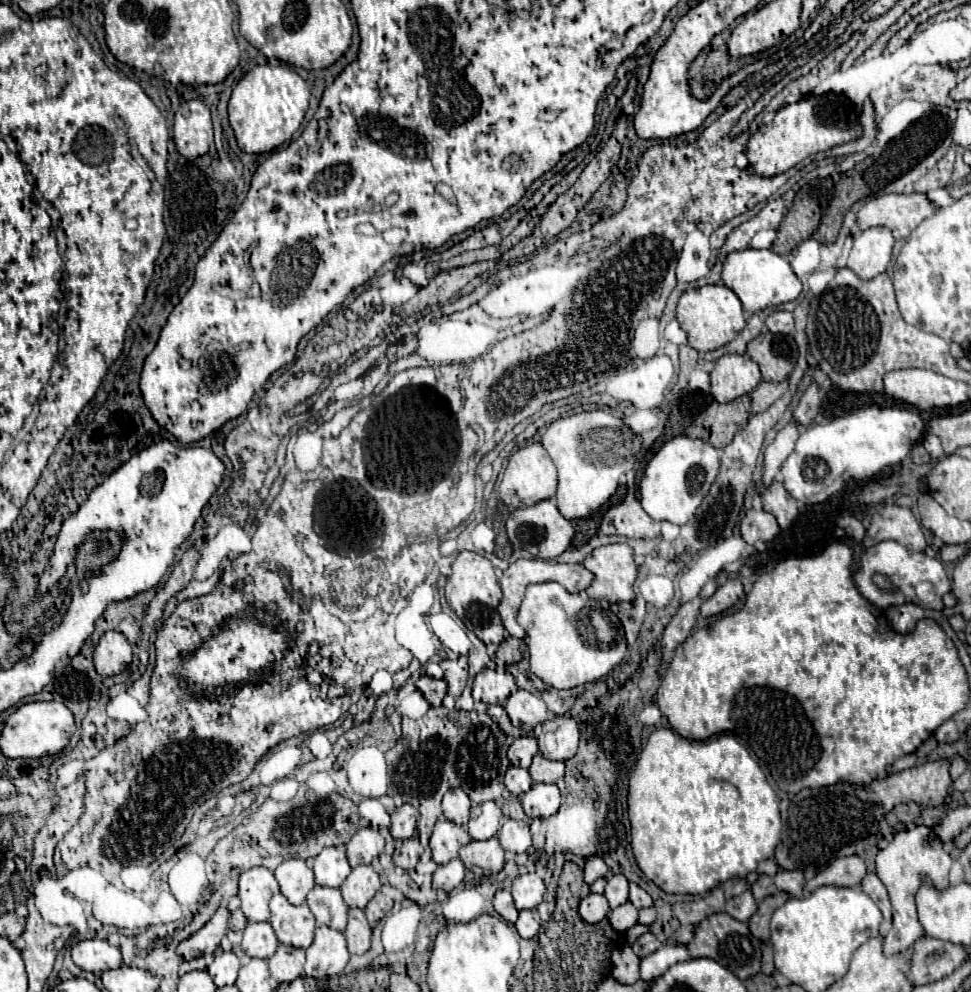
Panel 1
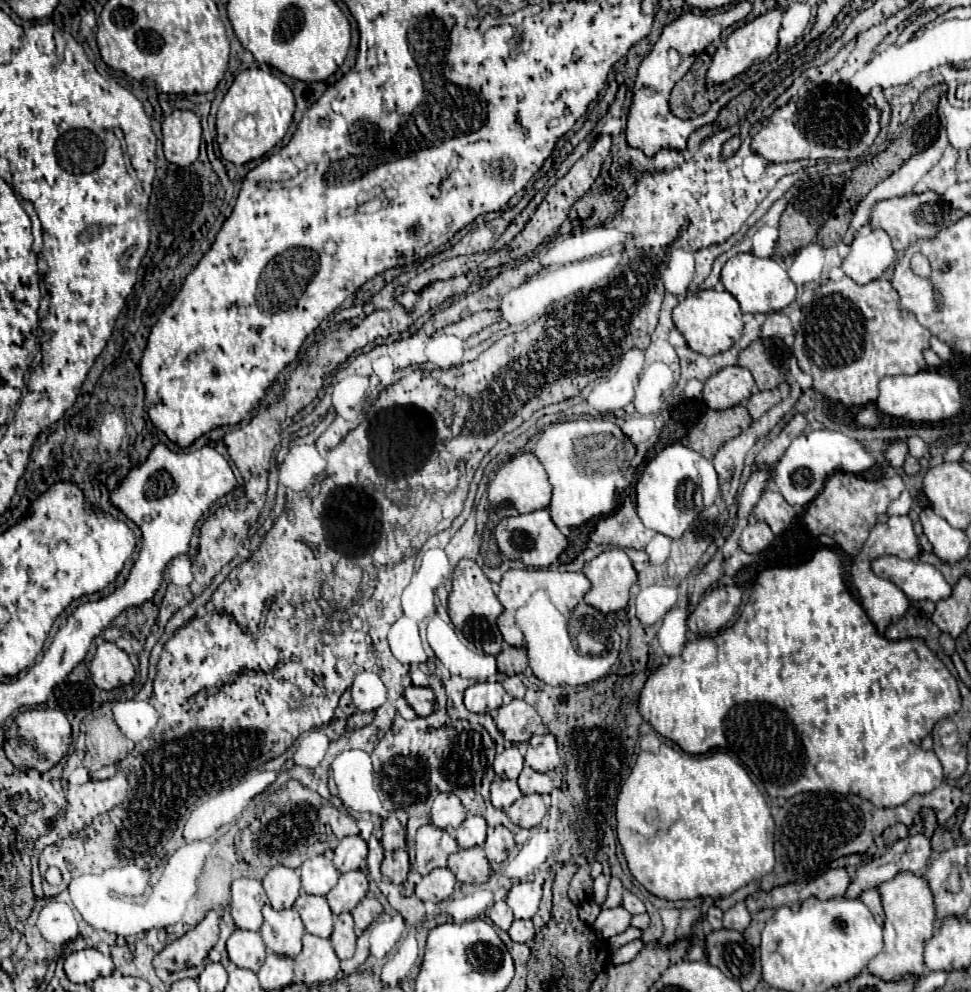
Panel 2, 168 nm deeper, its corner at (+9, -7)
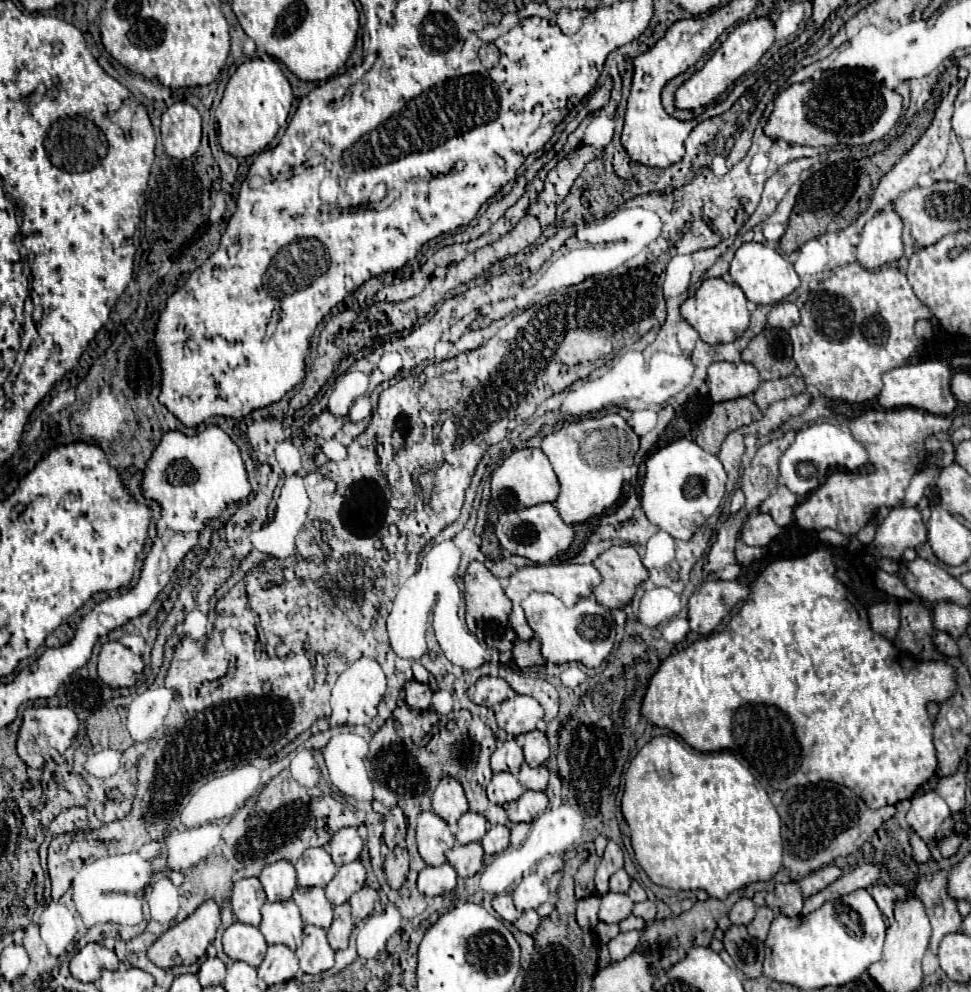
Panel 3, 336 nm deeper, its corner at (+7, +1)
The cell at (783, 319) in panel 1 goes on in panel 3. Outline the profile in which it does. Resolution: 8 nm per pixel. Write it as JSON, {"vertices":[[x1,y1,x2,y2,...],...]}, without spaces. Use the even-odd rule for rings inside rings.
{"vertices":[[778,302,768,312,768,324,774,328,790,330,798,322,800,322,800,314,798,314,796,304,792,304,792,302]]}

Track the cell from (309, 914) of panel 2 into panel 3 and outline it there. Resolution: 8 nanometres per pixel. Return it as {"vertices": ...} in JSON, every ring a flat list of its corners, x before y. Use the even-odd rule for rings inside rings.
{"vertices":[[298,886,292,894,292,900,300,908,302,920,306,924,314,924,314,926,320,926,324,930,330,928,334,906,324,896,324,888,302,888,302,886]]}

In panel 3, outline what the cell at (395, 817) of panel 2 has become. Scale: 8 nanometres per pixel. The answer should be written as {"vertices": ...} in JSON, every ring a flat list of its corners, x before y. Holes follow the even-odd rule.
{"vertices":[[400,806,392,808,384,818,384,842,390,850,406,838,406,828,408,828,408,818,404,816,402,808]]}

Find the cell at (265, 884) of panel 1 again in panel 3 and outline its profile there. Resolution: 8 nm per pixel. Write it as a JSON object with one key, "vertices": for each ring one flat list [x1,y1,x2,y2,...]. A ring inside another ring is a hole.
{"vertices":[[256,876,242,878,234,884,230,902,232,902,232,910,238,918,238,922,252,924,252,926,258,926,262,922,260,908,266,902,266,894,264,894,264,888]]}

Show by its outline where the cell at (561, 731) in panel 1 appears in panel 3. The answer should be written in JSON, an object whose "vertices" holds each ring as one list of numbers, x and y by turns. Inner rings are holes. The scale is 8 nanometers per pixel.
{"vertices":[[534,730,524,736,524,758,530,766,542,766,550,756,550,744,544,732]]}

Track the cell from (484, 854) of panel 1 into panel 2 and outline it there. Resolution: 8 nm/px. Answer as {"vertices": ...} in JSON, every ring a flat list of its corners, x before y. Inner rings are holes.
{"vertices":[[480,846,454,852,448,860,448,868,454,872,456,880,466,884,484,884,490,876,490,864]]}

